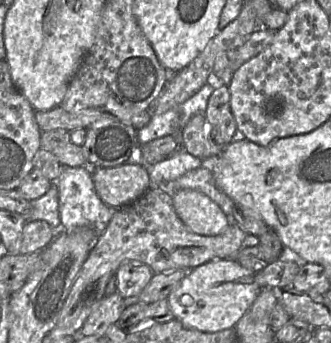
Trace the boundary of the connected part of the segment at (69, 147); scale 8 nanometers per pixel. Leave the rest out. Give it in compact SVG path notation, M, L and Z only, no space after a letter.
M65 129L41 131L40 148L51 152L61 165L81 167L84 164L83 147L74 144Z

